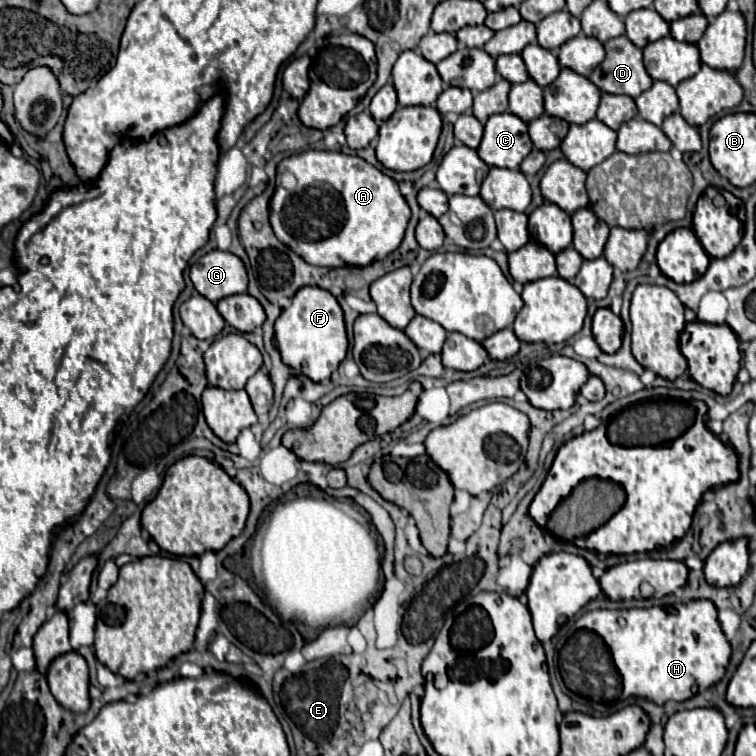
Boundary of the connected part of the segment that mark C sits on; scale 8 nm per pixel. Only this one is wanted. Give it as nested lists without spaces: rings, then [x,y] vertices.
[[[494,114],[484,124],[484,138],[478,146],[478,156],[496,168],[518,168],[530,154],[532,142],[526,132],[526,124],[510,114]]]

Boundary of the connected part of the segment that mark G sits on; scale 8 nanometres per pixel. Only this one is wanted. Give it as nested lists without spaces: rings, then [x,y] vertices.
[[[212,250],[190,268],[190,280],[198,294],[218,302],[232,294],[246,292],[248,278],[242,260],[230,252]]]

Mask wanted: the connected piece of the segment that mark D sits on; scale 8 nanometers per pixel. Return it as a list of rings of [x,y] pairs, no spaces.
[[[626,36],[608,40],[604,48],[604,62],[588,76],[588,80],[602,94],[626,94],[636,98],[652,86],[652,78],[642,62],[642,50],[636,48]]]

